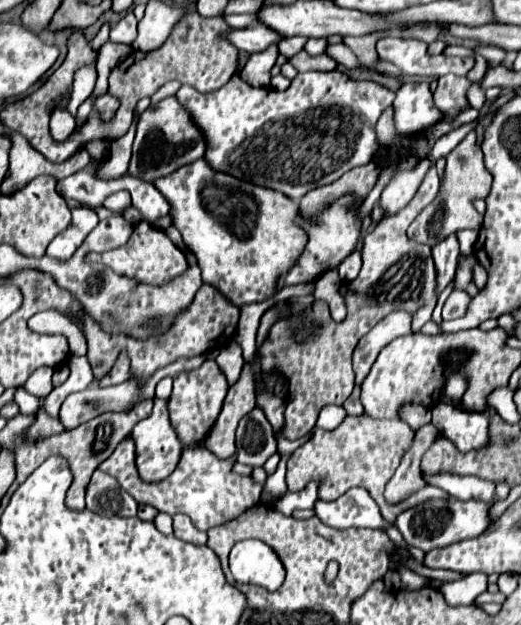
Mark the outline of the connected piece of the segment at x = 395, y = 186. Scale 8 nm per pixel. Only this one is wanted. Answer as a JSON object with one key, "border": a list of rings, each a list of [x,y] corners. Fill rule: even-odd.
{"border":[[[425,158],[425,160],[421,160],[421,164],[415,170],[401,172],[385,186],[381,200],[379,200],[379,206],[383,208],[383,216],[391,216],[391,212],[399,212],[399,208],[405,208],[413,200],[413,196],[419,188],[419,182],[423,182],[423,176],[427,174],[427,168],[431,164],[433,162],[429,158]]]}

